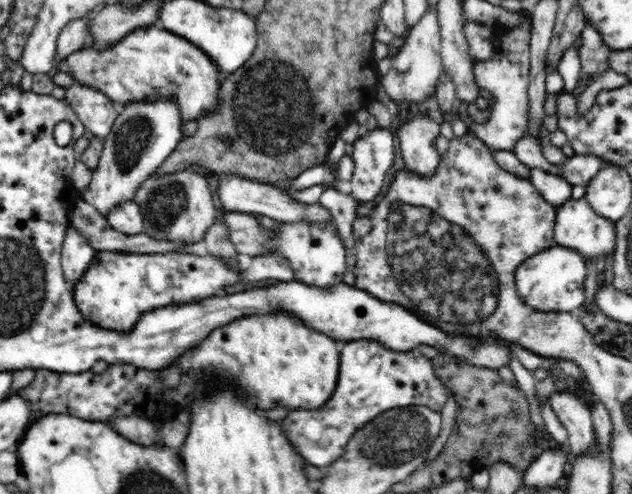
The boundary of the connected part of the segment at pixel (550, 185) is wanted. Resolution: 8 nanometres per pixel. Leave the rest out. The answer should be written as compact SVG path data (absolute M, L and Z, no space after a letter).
M538 167L530 170L530 180L532 184L541 192L541 196L550 204L560 206L571 198L571 185L563 177L559 177L546 172Z

